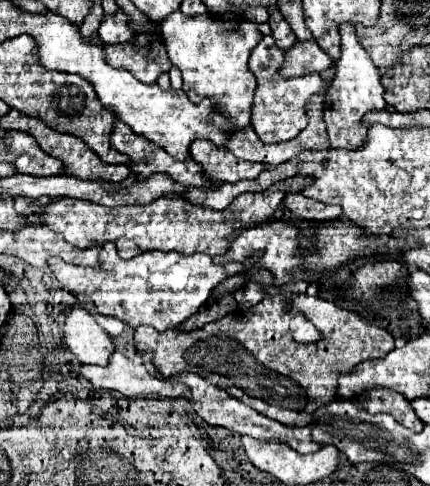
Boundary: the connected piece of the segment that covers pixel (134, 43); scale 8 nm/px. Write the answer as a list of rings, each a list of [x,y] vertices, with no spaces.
[[[138,32],[126,44],[104,44],[98,34],[88,42],[104,48],[106,62],[110,62],[110,66],[130,70],[144,84],[156,84],[160,74],[172,68],[160,32]]]

